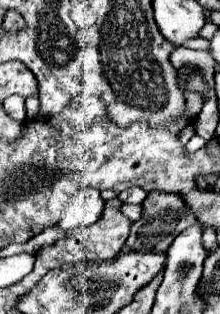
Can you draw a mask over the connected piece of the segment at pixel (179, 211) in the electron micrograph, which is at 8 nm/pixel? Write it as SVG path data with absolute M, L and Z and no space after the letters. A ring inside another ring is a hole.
M150 191L148 197L142 203L142 217L132 223L130 237L126 239L126 245L132 251L150 251L150 253L166 253L172 241L190 225L194 225L196 217L190 213L190 207L182 195L164 193L164 191Z

